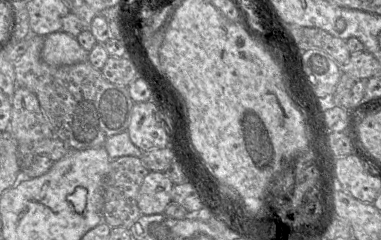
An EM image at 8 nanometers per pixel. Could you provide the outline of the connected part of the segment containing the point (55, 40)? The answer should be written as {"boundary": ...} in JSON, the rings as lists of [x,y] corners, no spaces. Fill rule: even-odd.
{"boundary":[[[59,30],[45,36],[41,51],[42,59],[51,66],[72,65],[88,60],[85,50],[76,37]]]}

